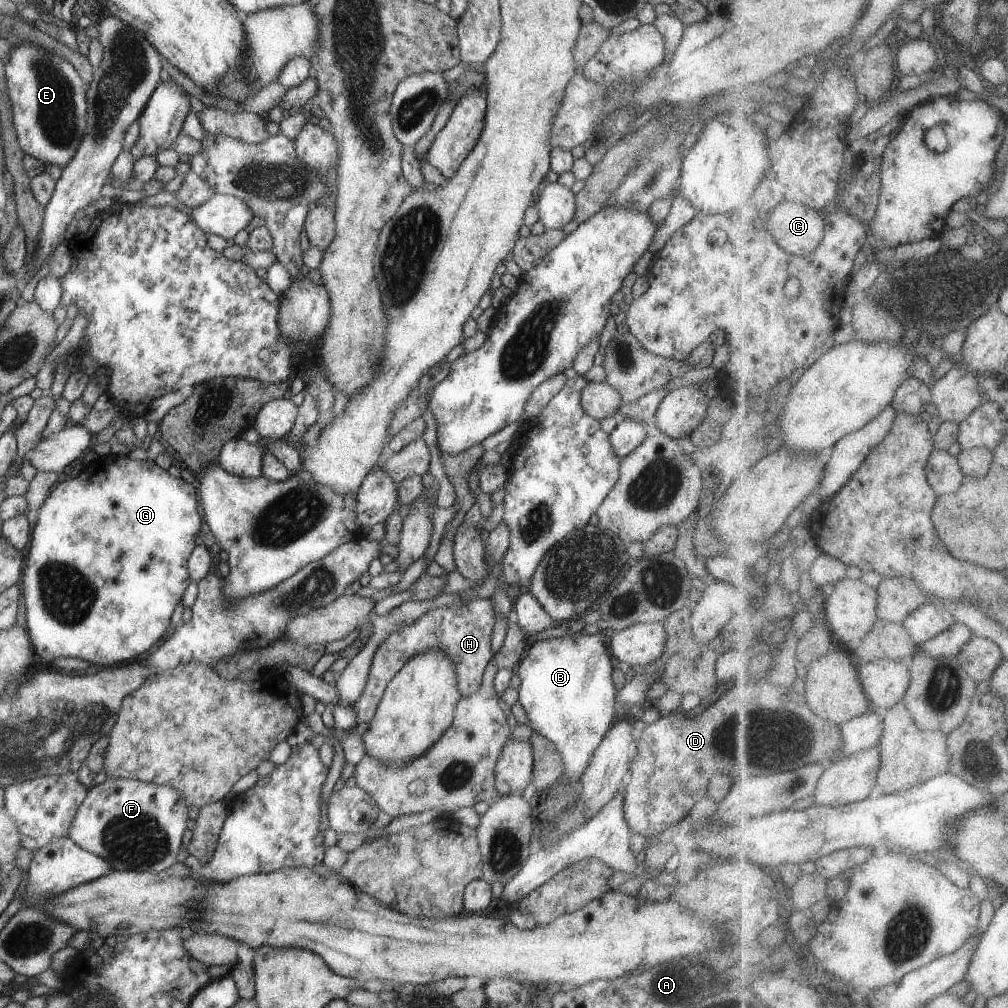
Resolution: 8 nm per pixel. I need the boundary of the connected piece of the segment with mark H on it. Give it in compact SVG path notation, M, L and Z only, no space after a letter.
M478 599L464 606L440 607L432 609L421 616L411 627L404 627L392 633L378 647L373 656L369 679L362 696L353 704L357 713L358 726L362 722L372 720L381 696L394 675L418 653L425 653L430 649L444 649L454 661L458 688L463 697L472 696L482 684L485 668L493 659L491 634L495 625L495 610L490 599Z

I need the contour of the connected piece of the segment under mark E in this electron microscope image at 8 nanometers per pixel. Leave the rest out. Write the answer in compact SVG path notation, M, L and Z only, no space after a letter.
M20 37L20 43L11 48L4 65L6 88L9 101L13 107L13 123L18 144L25 154L30 154L45 165L65 167L72 160L87 127L87 88L85 80L77 68L64 60L58 53L37 45L29 38Z

